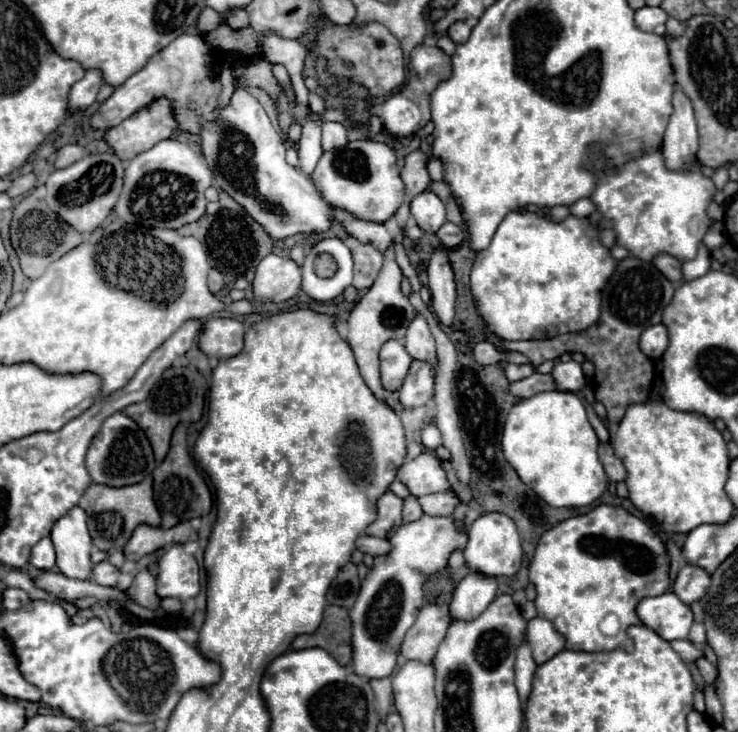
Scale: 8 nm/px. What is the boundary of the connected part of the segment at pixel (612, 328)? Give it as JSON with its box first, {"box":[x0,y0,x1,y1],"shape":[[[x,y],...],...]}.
{"box":[503,257,675,423],"shape":[[[627,257],[617,261],[613,277],[603,289],[601,319],[585,329],[583,333],[565,333],[545,341],[503,341],[503,351],[519,351],[529,357],[533,367],[539,367],[547,359],[557,359],[563,353],[583,353],[587,361],[595,365],[595,399],[605,405],[609,423],[619,423],[631,401],[647,401],[653,383],[653,361],[645,357],[639,349],[639,335],[643,333],[643,323],[657,323],[663,315],[665,303],[671,301],[675,293],[673,283],[655,269],[653,263],[641,261],[637,257]]]}

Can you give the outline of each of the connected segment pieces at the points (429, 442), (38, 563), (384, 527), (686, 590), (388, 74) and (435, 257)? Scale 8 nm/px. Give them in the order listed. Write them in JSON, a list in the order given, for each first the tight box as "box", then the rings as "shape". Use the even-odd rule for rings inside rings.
[{"box":[421,425,441,449],"shape":[[[427,425],[423,431],[421,431],[421,443],[427,447],[427,449],[437,449],[441,445],[441,433],[435,425]]]},{"box":[29,537,55,571],"shape":[[[43,537],[33,549],[31,549],[31,559],[29,563],[35,567],[35,569],[41,569],[41,571],[51,571],[55,567],[55,549],[53,549],[53,543],[49,537]]]},{"box":[365,491,403,537],"shape":[[[391,491],[383,493],[377,501],[377,519],[365,529],[365,533],[373,537],[391,537],[391,533],[395,533],[395,529],[403,523],[401,507],[403,499],[399,499]]]},{"box":[673,565,709,605],"shape":[[[683,565],[675,583],[673,593],[687,605],[693,601],[699,601],[705,595],[705,589],[709,585],[709,573],[697,565]]]},{"box":[315,23,405,95],"shape":[[[369,23],[361,29],[353,27],[321,27],[315,41],[317,51],[327,57],[329,69],[337,77],[355,79],[371,89],[371,95],[387,95],[391,89],[399,87],[405,81],[405,63],[399,41],[379,23]]]},{"box":[427,247,455,325],"shape":[[[437,247],[427,265],[427,287],[431,291],[431,307],[443,325],[451,325],[455,307],[455,281],[445,247]]]}]

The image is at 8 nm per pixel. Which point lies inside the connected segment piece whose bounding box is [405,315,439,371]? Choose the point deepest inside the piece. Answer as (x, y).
(419, 342)

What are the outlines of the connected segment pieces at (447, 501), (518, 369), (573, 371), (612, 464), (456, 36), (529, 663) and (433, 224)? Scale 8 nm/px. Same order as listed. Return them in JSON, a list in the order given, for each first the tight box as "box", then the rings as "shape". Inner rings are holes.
[{"box":[419,489,459,515],"shape":[[[445,489],[445,491],[421,497],[419,503],[423,505],[423,511],[427,515],[451,515],[459,505],[459,497],[455,495],[453,489]]]},{"box":[505,363,533,383],"shape":[[[507,363],[507,365],[505,365],[505,375],[507,375],[507,379],[509,379],[511,383],[529,377],[531,373],[533,373],[533,367],[531,367],[531,365],[515,365],[515,363]]]},{"box":[553,361,587,391],"shape":[[[567,361],[567,363],[557,363],[555,369],[553,369],[553,379],[555,379],[555,385],[557,385],[557,391],[581,391],[583,385],[587,383],[585,381],[585,375],[581,371],[581,365],[577,361]]]},{"box":[599,443,627,483],"shape":[[[609,443],[599,445],[599,459],[601,459],[603,467],[605,467],[605,473],[607,473],[609,481],[619,483],[619,481],[627,479],[627,471],[623,467],[623,461],[619,457],[615,457],[615,453],[613,453]]]},{"box":[449,21,471,43],"shape":[[[457,21],[455,25],[449,27],[449,37],[453,43],[465,43],[469,39],[469,33],[471,33],[471,27],[465,23],[465,21]]]},{"box":[515,643,537,705],"shape":[[[523,643],[519,647],[517,661],[515,661],[515,685],[517,685],[517,691],[519,691],[523,705],[531,693],[531,677],[533,677],[535,669],[537,669],[537,663],[531,657],[531,649],[527,643]]]},{"box":[411,191,445,233],"shape":[[[423,191],[411,201],[411,217],[425,233],[437,233],[445,223],[445,207],[435,193]]]}]

